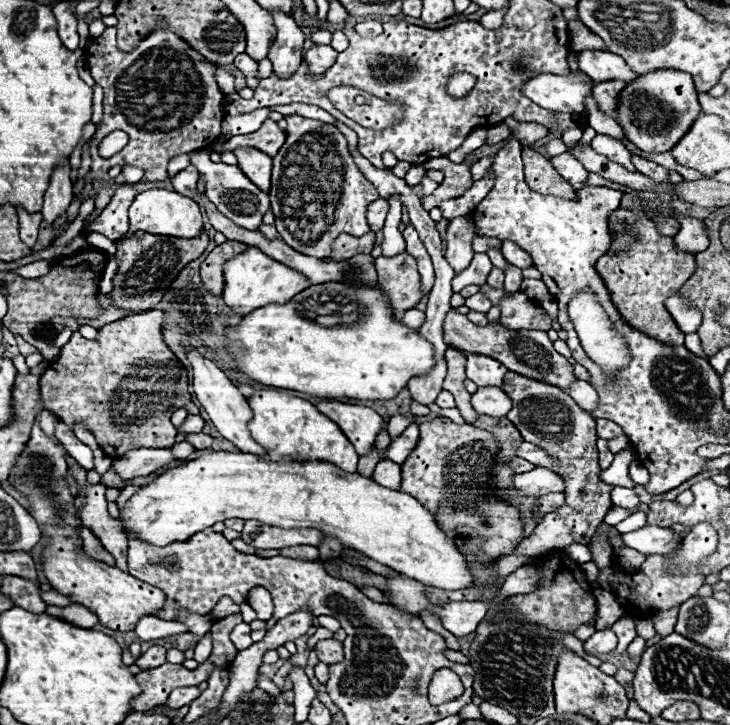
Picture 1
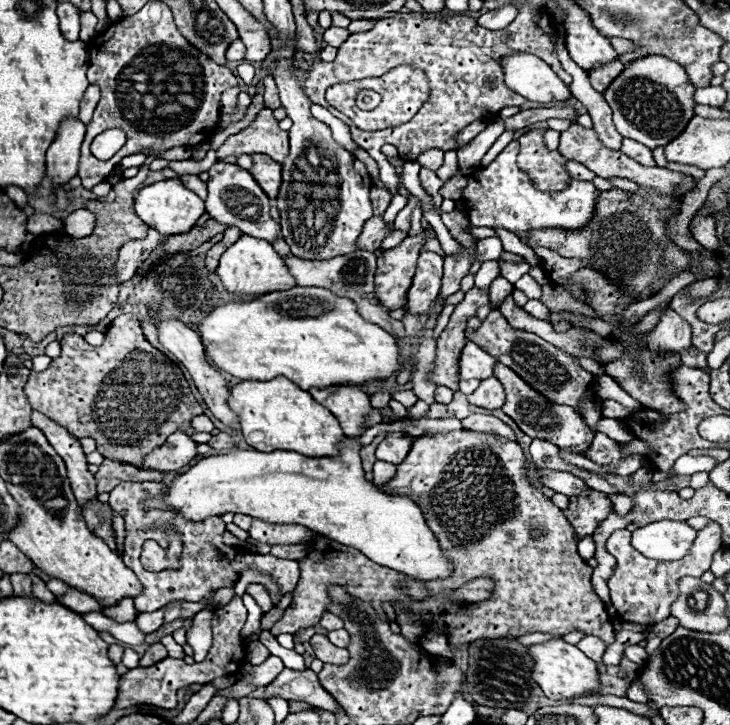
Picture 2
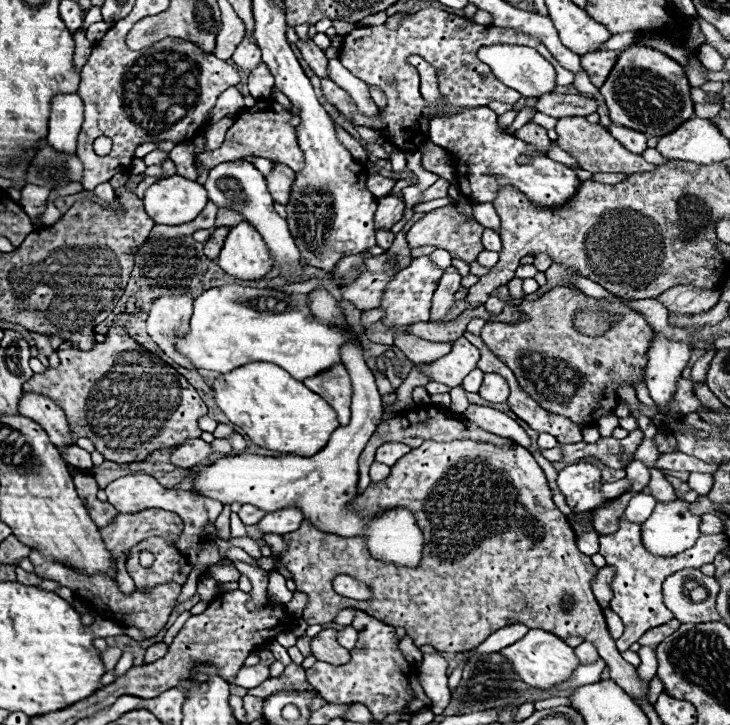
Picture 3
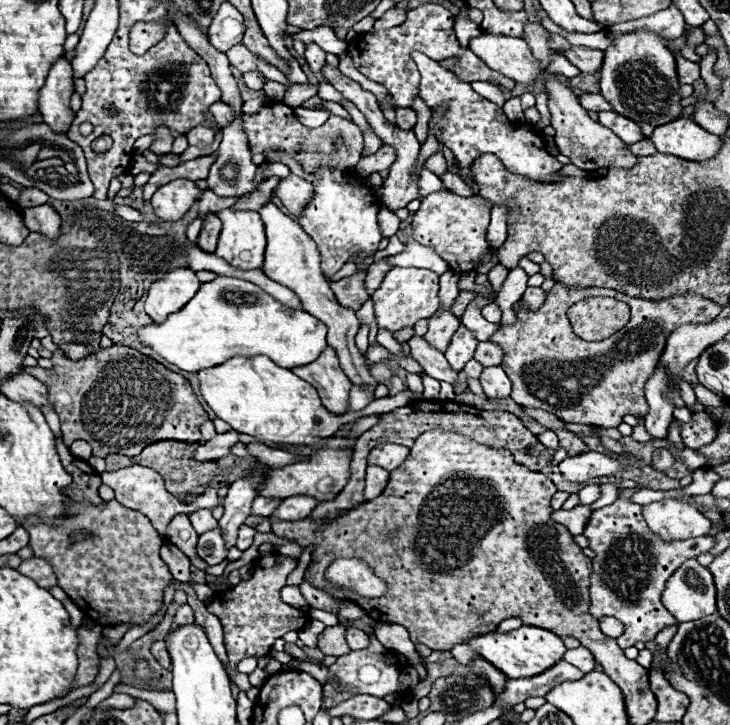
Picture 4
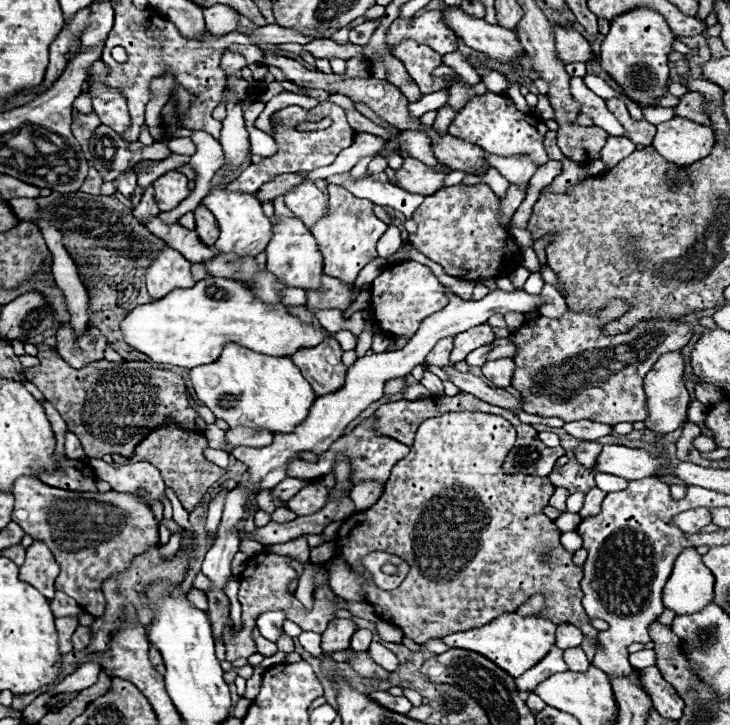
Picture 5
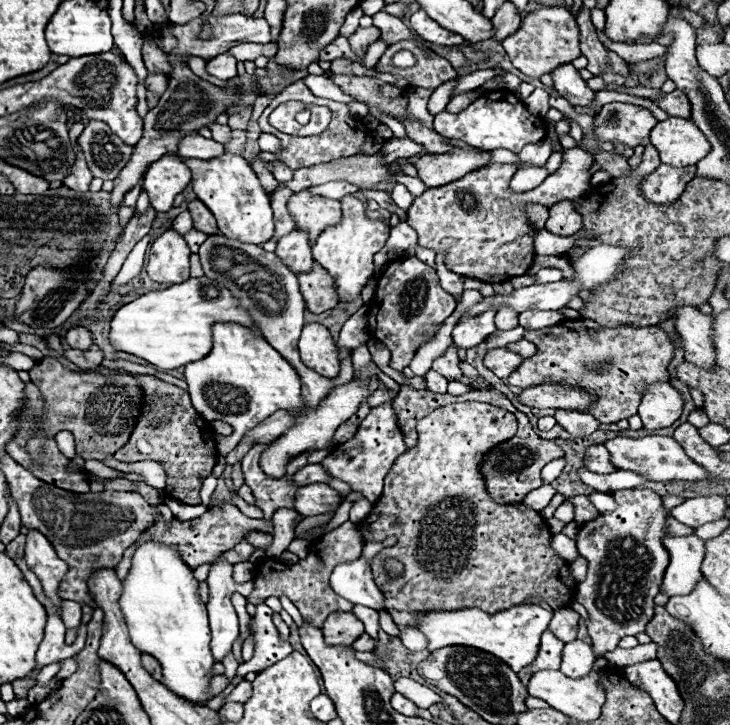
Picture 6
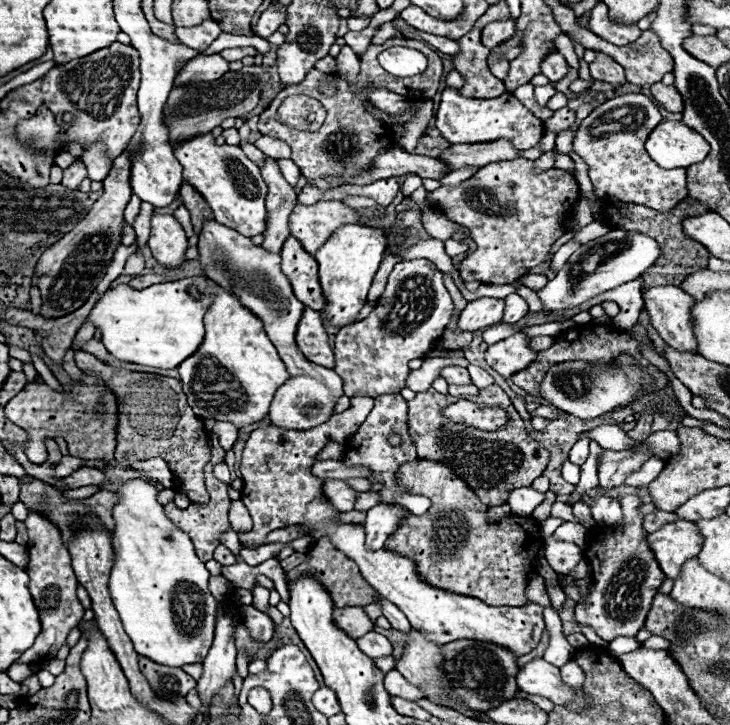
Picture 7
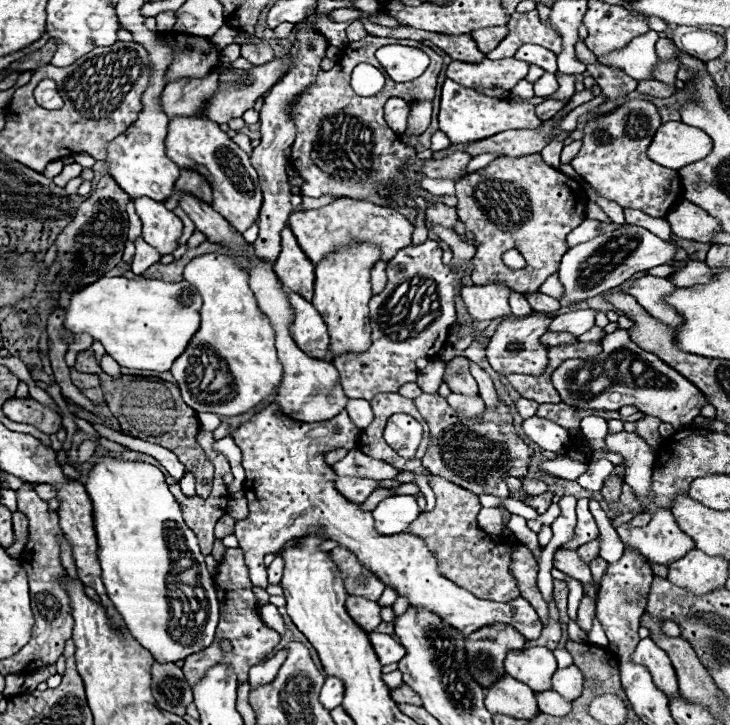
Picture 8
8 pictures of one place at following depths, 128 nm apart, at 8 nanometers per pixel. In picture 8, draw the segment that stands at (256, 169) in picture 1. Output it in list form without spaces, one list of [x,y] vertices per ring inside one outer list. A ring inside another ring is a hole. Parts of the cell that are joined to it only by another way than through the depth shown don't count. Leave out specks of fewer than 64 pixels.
[[[340,198],[328,206],[316,208],[316,210],[298,210],[292,212],[288,218],[288,226],[292,228],[294,236],[298,238],[300,248],[304,254],[312,260],[312,264],[318,264],[328,252],[336,250],[338,246],[344,246],[352,240],[370,240],[380,246],[382,260],[390,260],[390,256],[396,256],[398,250],[406,248],[412,238],[412,222],[404,218],[400,212],[384,206],[376,206],[364,200],[352,200],[352,198]]]

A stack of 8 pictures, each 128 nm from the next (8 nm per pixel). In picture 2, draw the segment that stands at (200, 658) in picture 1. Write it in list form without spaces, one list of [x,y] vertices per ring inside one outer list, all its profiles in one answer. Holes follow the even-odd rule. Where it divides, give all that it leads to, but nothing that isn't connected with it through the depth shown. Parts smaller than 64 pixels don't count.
[[[210,606],[200,610],[194,618],[192,630],[186,634],[188,644],[194,648],[194,658],[206,658],[212,646],[212,624],[210,624],[212,618],[214,618],[214,612]]]

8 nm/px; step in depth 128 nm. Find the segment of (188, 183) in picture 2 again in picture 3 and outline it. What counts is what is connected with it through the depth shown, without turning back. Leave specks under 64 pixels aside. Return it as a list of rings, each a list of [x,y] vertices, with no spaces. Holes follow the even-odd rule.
[[[178,144],[172,152],[170,152],[170,160],[176,164],[178,174],[186,176],[188,180],[196,180],[196,168],[194,168],[194,146],[192,144]]]

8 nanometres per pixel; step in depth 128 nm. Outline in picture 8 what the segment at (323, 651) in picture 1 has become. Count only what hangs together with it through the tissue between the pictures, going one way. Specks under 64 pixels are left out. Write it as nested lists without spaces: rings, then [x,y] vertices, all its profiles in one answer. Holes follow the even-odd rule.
[[[350,596],[346,600],[346,612],[350,614],[350,618],[354,618],[354,622],[364,630],[364,632],[372,632],[382,620],[380,620],[380,608],[376,602],[360,598],[360,596]]]

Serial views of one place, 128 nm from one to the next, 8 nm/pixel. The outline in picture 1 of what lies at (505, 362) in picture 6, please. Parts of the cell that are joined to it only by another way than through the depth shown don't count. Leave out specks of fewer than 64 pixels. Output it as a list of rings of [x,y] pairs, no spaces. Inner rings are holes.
[[[478,388],[472,394],[472,408],[490,418],[502,418],[506,412],[510,412],[512,400],[500,390],[500,388]]]

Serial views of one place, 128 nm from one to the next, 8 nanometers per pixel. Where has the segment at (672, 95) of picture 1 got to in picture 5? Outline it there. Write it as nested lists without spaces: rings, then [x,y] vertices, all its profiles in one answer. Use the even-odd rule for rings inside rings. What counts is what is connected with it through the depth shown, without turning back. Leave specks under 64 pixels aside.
[[[648,8],[622,14],[610,24],[610,32],[602,42],[602,70],[622,88],[622,94],[640,104],[642,110],[658,106],[658,98],[668,94],[668,54],[672,52],[672,42],[674,34],[662,14]]]

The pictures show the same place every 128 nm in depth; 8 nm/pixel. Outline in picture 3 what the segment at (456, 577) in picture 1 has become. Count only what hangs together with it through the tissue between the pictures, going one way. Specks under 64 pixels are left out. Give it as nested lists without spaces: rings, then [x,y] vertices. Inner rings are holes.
[[[356,344],[342,346],[342,360],[354,384],[352,420],[348,426],[340,426],[330,436],[326,448],[308,458],[296,454],[260,456],[250,452],[224,456],[210,466],[204,466],[196,474],[192,492],[210,496],[222,504],[254,504],[266,514],[278,512],[282,508],[298,508],[302,510],[304,520],[310,520],[322,532],[334,532],[344,538],[362,536],[366,540],[368,552],[376,560],[418,568],[424,536],[408,508],[390,508],[384,514],[380,512],[372,518],[366,518],[362,512],[354,512],[350,508],[350,504],[358,498],[358,456],[382,420],[382,400],[374,382],[374,374],[364,362],[364,352]]]

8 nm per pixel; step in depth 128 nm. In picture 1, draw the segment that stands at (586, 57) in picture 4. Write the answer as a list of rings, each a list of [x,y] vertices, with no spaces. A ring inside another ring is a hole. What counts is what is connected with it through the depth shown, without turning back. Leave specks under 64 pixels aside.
[[[612,80],[612,82],[600,82],[594,86],[594,98],[598,108],[616,120],[616,110],[618,110],[618,96],[622,92],[622,82]]]

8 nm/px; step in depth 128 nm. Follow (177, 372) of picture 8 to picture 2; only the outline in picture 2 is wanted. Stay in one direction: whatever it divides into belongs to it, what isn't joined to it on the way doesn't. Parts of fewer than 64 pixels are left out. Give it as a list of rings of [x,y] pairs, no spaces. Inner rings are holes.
[[[278,376],[268,382],[246,380],[232,386],[230,392],[230,408],[240,416],[244,440],[252,448],[260,452],[294,450],[310,458],[338,456],[340,442],[344,440],[338,420],[288,378]]]

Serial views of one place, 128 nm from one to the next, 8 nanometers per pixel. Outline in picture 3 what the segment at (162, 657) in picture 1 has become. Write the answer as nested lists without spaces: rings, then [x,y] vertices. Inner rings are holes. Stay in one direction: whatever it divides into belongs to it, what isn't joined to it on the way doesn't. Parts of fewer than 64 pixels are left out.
[[[158,642],[158,644],[154,644],[154,646],[150,646],[150,648],[146,650],[144,662],[154,662],[154,660],[162,658],[166,652],[168,652],[168,646],[166,646],[164,642]]]

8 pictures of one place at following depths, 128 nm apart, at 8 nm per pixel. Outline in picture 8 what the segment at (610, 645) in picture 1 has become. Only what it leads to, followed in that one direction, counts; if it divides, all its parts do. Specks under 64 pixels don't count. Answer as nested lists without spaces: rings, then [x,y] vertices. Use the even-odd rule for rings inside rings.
[[[572,664],[568,668],[556,670],[556,674],[552,676],[552,686],[564,698],[574,701],[583,690],[584,677],[582,672]]]

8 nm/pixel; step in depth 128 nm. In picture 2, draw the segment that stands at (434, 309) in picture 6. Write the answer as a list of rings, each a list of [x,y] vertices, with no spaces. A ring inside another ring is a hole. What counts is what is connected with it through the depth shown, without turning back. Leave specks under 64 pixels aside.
[[[422,250],[418,268],[408,292],[408,314],[428,314],[432,302],[438,298],[442,280],[442,256],[436,252]]]

